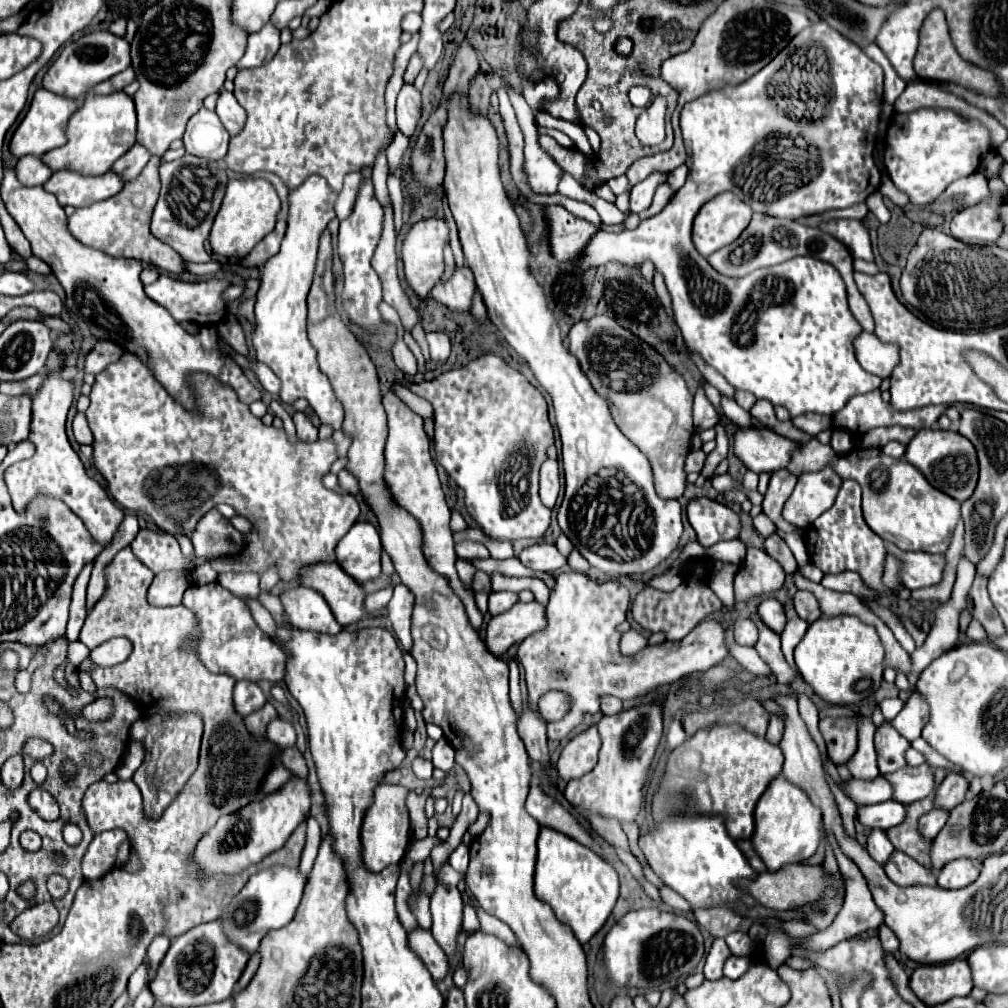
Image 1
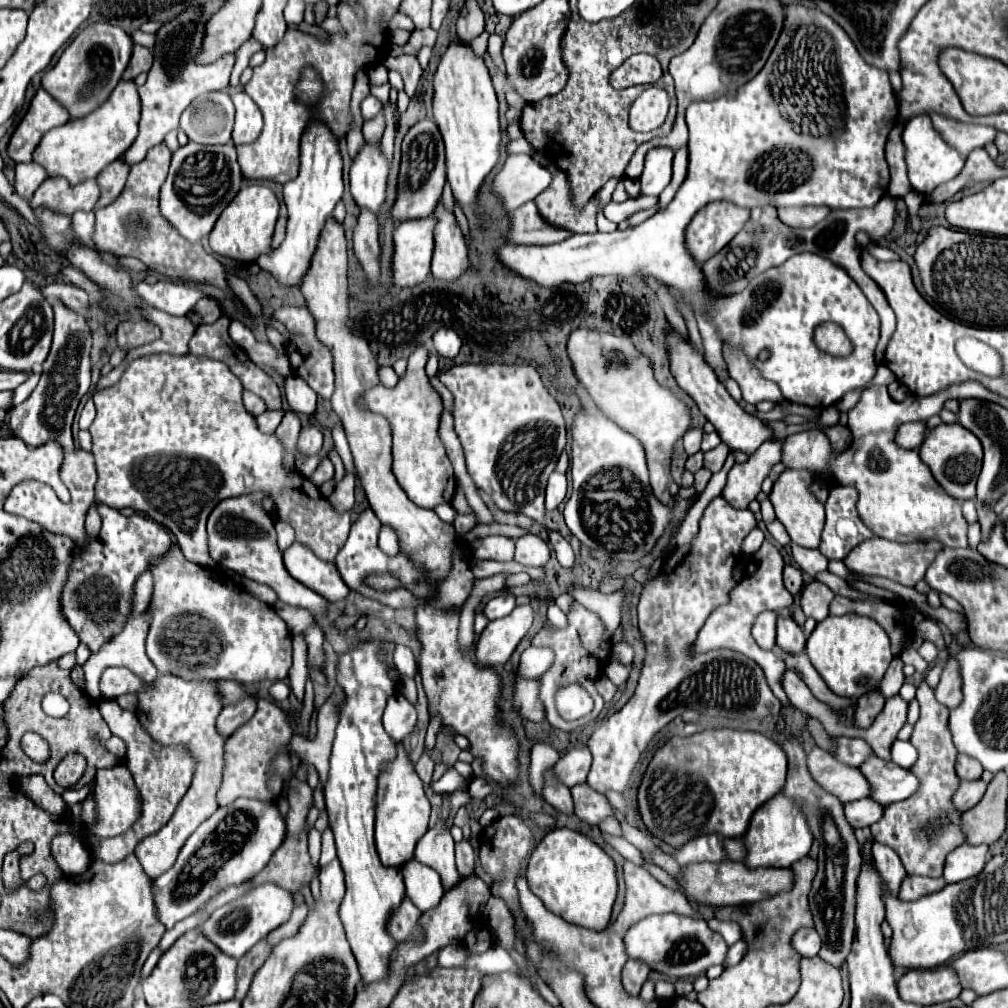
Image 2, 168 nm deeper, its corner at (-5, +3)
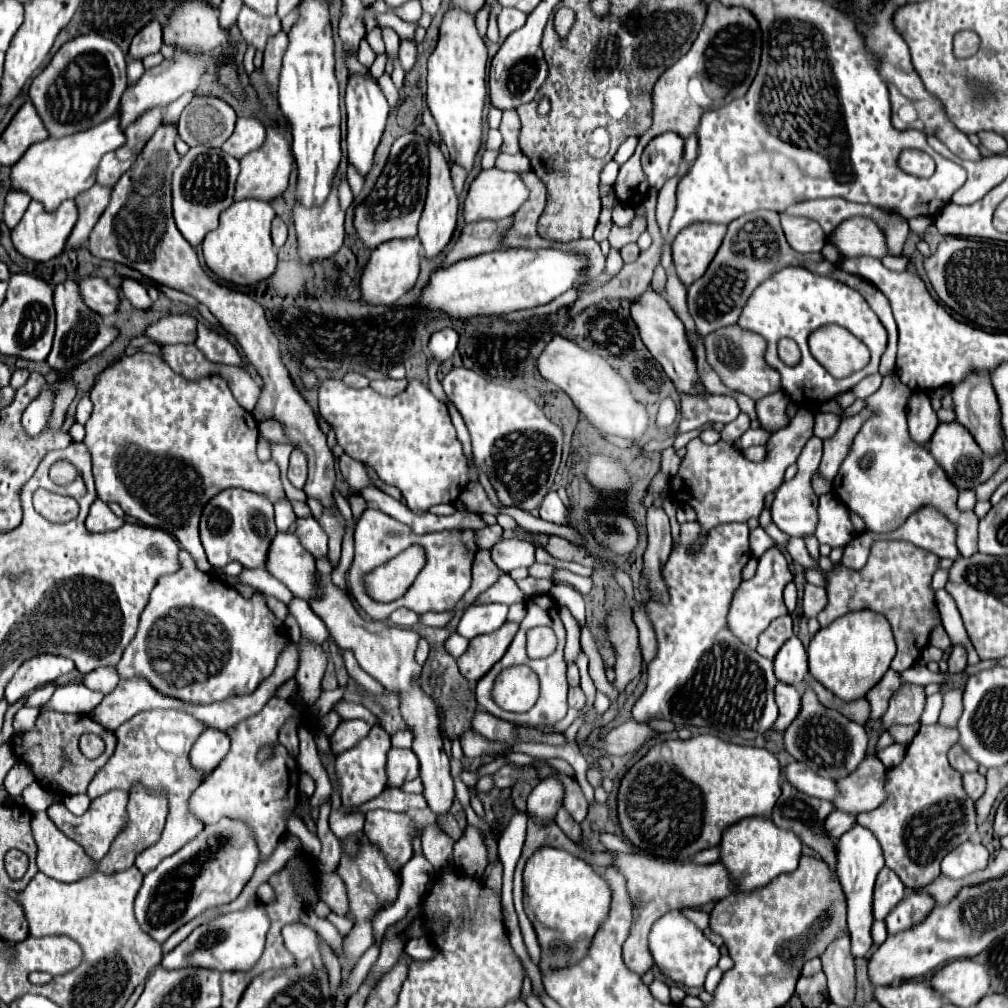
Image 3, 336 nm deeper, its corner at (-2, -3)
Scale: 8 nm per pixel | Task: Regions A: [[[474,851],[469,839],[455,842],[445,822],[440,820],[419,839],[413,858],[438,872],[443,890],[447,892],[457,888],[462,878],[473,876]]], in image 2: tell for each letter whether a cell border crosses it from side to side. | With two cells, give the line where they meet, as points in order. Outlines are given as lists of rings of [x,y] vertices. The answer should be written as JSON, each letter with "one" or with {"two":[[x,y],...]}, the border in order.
{"A":{"two":[[455,842],[453,844],[453,860],[456,870],[462,877]]}}

